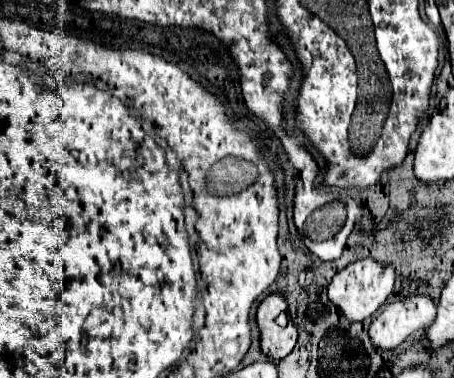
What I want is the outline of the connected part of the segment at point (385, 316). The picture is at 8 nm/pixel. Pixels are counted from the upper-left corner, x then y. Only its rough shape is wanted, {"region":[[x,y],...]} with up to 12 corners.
{"region":[[428,293],[390,303],[370,325],[378,349],[394,349],[436,319]]}

